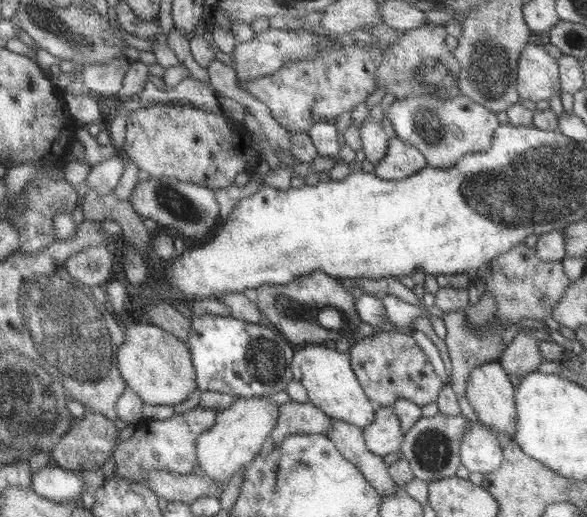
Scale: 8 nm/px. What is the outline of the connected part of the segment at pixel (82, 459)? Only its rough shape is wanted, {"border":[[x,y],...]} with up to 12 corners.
{"border":[[87,409],[51,452],[67,470],[100,469],[118,429]]}

